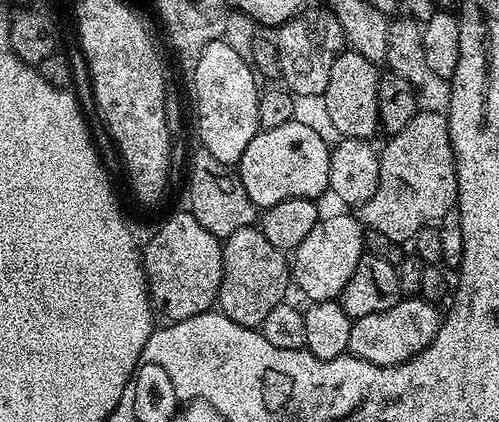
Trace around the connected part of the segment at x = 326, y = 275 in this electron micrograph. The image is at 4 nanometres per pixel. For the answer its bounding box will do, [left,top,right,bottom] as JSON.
[290,215,365,301]

